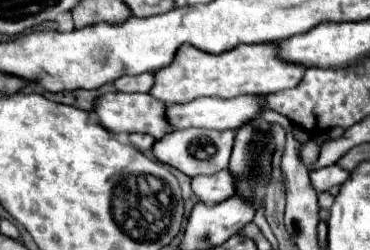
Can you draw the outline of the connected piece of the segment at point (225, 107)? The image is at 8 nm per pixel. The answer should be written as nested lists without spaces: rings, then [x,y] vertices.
[[[240,95],[240,99],[216,99],[216,97],[200,97],[190,103],[168,107],[168,121],[174,129],[216,129],[236,131],[258,119],[262,111],[262,103],[258,95]]]

